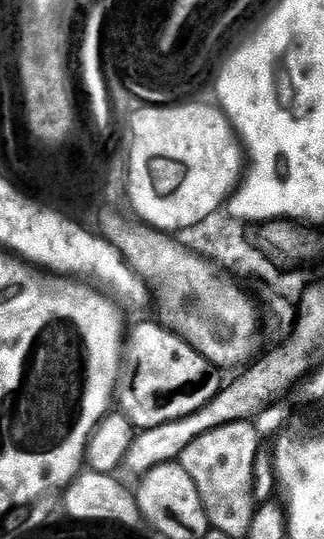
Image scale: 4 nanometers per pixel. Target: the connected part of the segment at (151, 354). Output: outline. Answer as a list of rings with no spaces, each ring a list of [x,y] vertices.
[[[139,324],[135,329],[128,331],[125,336],[125,343],[123,346],[123,360],[119,364],[119,383],[117,385],[117,408],[124,416],[129,418],[129,422],[134,424],[136,429],[142,430],[145,428],[152,428],[153,426],[161,426],[165,422],[173,422],[177,418],[185,418],[189,414],[193,414],[197,410],[201,410],[206,406],[212,398],[217,395],[220,388],[223,387],[225,380],[221,378],[220,369],[216,365],[211,364],[208,360],[199,353],[193,346],[189,346],[184,340],[178,336],[170,328],[159,324]]]

